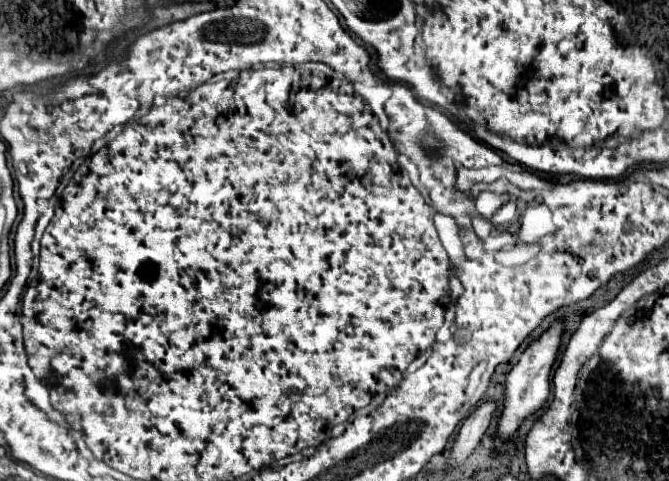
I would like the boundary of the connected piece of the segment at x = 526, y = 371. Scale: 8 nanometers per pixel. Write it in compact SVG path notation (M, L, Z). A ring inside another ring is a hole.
M552 321L552 325L542 333L542 337L538 341L534 341L520 357L520 361L512 367L512 371L508 373L506 379L506 403L504 403L504 411L502 417L498 421L498 441L502 441L504 437L510 437L518 431L520 423L524 421L526 415L534 413L536 409L540 409L548 395L550 395L550 369L556 361L556 353L560 347L560 339L564 333L564 321Z

